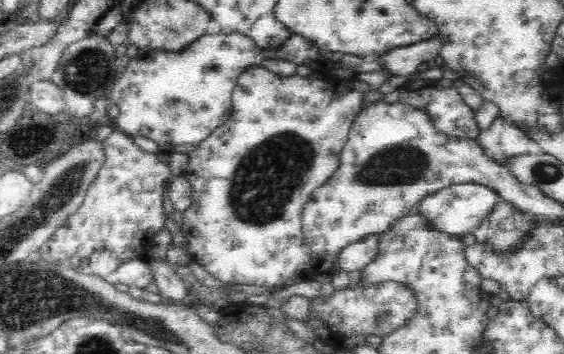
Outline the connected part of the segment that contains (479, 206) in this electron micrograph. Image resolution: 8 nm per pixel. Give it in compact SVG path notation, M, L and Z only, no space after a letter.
M468 182L440 188L423 198L416 207L425 220L431 223L431 227L460 238L467 233L473 233L473 229L477 228L481 220L493 210L498 203L498 198L499 195L493 190L493 187Z

